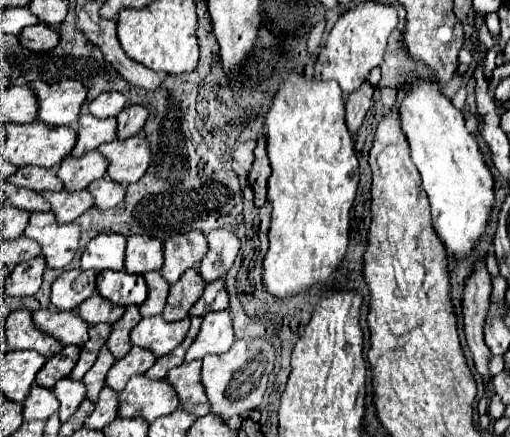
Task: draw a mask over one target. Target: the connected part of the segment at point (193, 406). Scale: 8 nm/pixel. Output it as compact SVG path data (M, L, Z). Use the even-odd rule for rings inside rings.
M192 361L192 363L182 363L180 367L174 367L166 375L166 383L174 387L180 399L180 409L202 417L210 413L210 405L204 395L204 387L200 383L200 367L202 361Z

